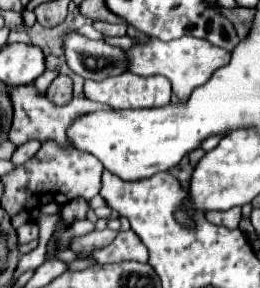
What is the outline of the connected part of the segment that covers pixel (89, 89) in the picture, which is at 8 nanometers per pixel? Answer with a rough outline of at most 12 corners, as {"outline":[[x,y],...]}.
{"outline":[[125,71],[85,81],[87,99],[113,109],[161,107],[171,83]]}

